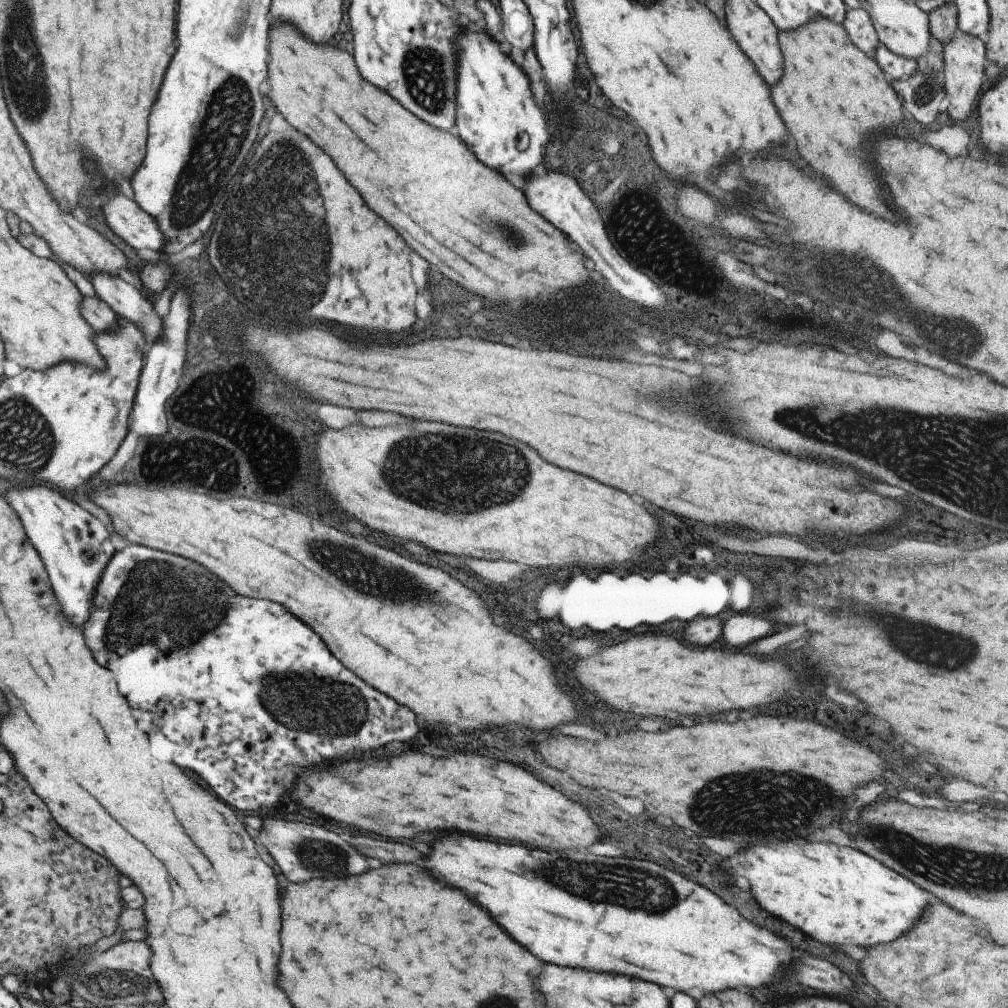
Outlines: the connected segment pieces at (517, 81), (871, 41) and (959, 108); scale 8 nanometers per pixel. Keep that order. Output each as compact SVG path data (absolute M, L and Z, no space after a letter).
M467 32L459 40L459 44L461 44L461 50L459 50L461 60L457 62L459 76L457 76L457 96L455 96L457 100L457 124L455 124L457 136L481 164L491 166L495 172L499 172L505 178L515 176L519 180L525 180L527 176L535 172L535 166L541 164L545 148L547 148L545 124L543 124L541 112L537 110L537 106L531 100L529 82L525 74L519 70L519 66L513 64L499 50L499 46L491 42L485 34Z
M862 7L850 9L843 16L841 26L845 29L851 44L854 44L863 54L869 58L874 58L875 48L880 44L873 26L871 18L867 16Z
M957 30L949 42L940 45L940 49L942 52L942 70L939 80L944 88L945 96L949 100L947 114L951 120L967 120L973 114L977 100L979 100L979 94L986 86L984 39Z

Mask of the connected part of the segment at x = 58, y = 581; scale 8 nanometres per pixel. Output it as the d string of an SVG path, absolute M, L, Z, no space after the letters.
M33 486L25 490L9 490L7 502L15 510L27 540L45 566L61 614L71 624L85 624L93 608L93 594L99 576L117 547L111 546L105 526L75 502L63 498L56 489Z

